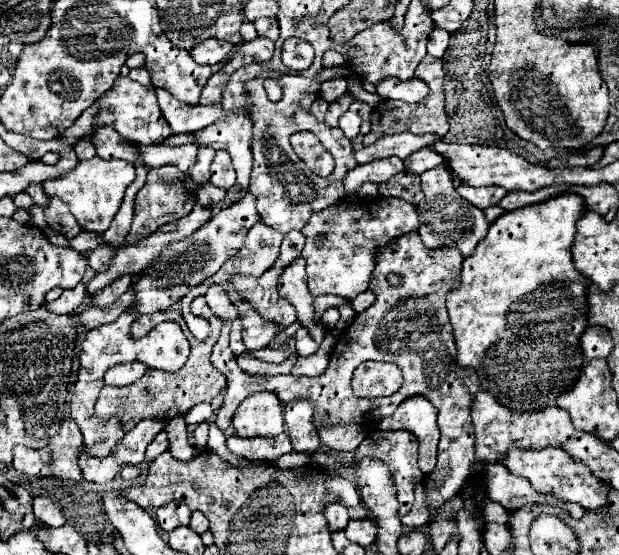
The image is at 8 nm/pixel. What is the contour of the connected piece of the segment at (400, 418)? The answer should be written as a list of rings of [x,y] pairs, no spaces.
[[[412,396],[396,408],[392,416],[376,422],[380,430],[410,430],[418,438],[420,470],[430,474],[436,464],[436,448],[440,440],[438,411],[424,396]]]

